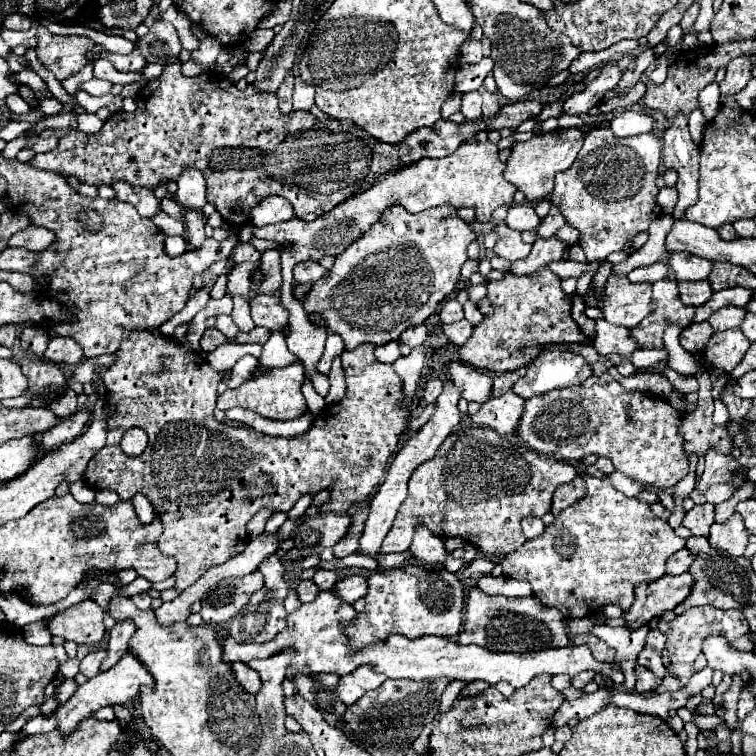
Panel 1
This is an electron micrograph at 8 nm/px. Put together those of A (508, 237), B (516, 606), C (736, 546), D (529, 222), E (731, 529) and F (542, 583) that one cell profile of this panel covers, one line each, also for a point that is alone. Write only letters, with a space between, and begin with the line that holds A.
A
B
C E
D
F

